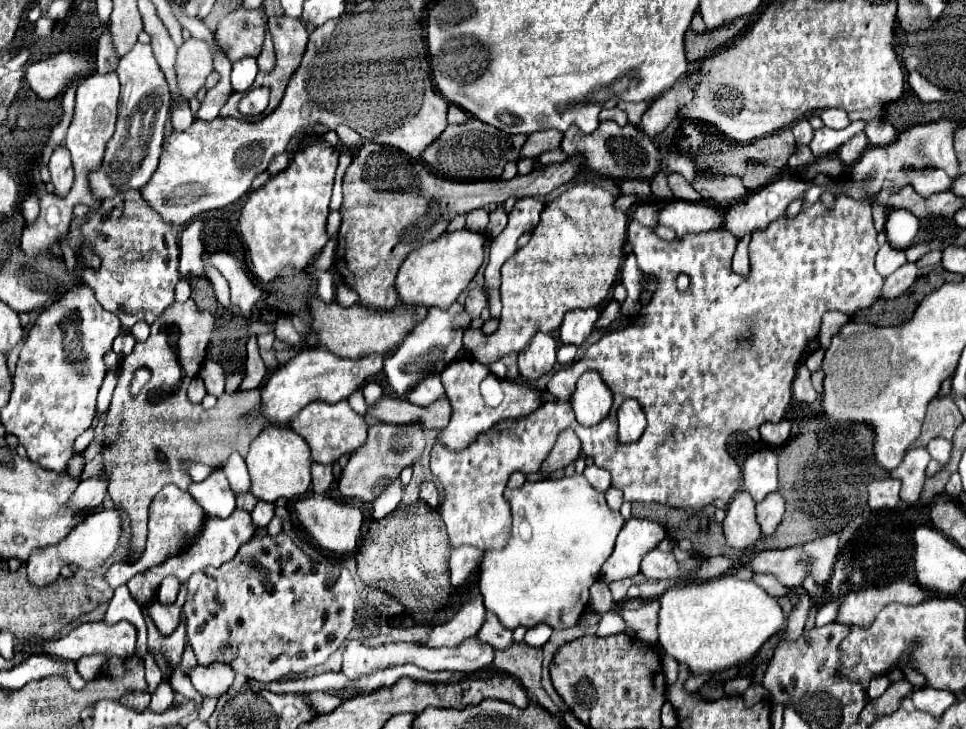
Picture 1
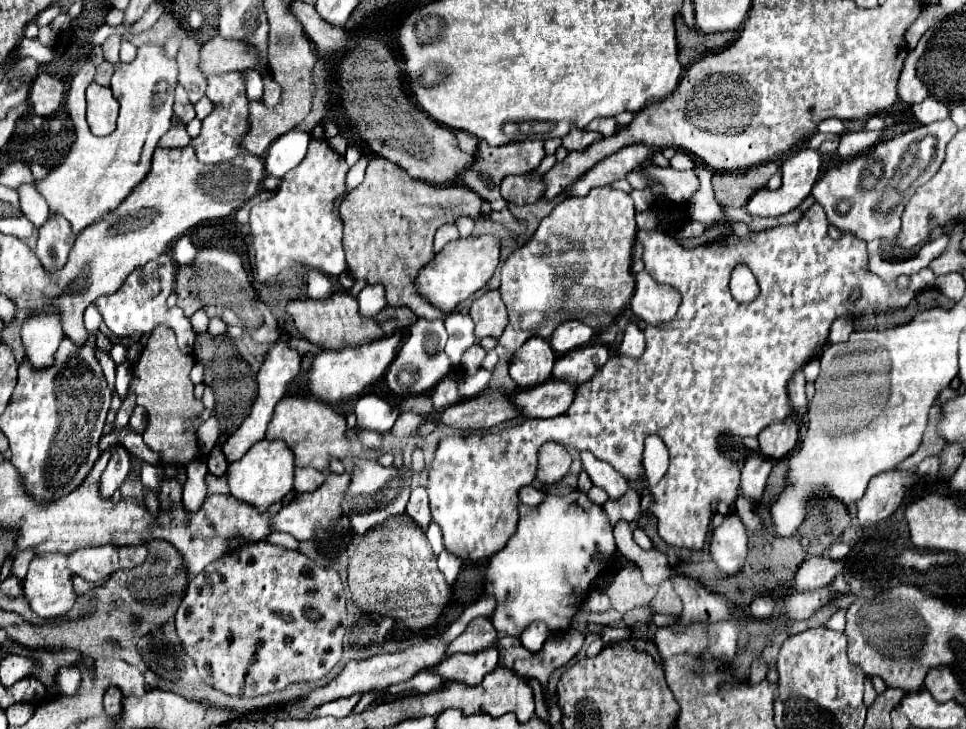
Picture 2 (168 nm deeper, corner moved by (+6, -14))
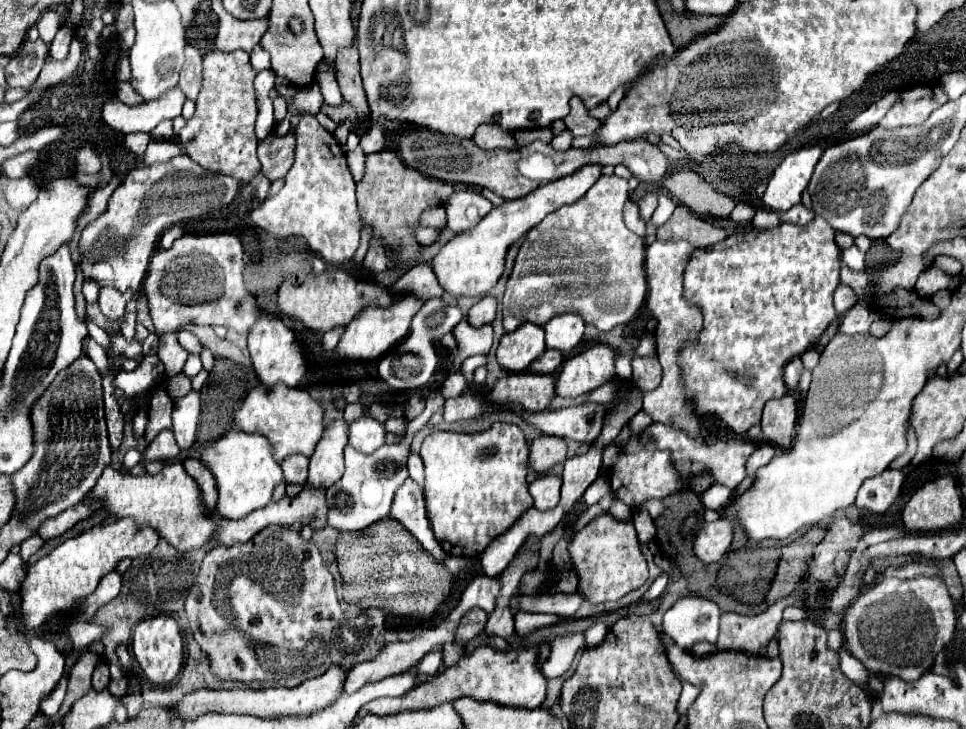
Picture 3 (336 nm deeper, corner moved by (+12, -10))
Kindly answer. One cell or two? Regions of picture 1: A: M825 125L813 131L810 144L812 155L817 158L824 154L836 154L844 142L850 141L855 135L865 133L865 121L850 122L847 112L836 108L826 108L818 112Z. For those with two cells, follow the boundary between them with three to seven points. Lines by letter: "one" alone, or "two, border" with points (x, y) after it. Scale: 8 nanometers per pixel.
A: two, border (850, 122), (845, 127), (838, 129), (827, 127), (825, 124)

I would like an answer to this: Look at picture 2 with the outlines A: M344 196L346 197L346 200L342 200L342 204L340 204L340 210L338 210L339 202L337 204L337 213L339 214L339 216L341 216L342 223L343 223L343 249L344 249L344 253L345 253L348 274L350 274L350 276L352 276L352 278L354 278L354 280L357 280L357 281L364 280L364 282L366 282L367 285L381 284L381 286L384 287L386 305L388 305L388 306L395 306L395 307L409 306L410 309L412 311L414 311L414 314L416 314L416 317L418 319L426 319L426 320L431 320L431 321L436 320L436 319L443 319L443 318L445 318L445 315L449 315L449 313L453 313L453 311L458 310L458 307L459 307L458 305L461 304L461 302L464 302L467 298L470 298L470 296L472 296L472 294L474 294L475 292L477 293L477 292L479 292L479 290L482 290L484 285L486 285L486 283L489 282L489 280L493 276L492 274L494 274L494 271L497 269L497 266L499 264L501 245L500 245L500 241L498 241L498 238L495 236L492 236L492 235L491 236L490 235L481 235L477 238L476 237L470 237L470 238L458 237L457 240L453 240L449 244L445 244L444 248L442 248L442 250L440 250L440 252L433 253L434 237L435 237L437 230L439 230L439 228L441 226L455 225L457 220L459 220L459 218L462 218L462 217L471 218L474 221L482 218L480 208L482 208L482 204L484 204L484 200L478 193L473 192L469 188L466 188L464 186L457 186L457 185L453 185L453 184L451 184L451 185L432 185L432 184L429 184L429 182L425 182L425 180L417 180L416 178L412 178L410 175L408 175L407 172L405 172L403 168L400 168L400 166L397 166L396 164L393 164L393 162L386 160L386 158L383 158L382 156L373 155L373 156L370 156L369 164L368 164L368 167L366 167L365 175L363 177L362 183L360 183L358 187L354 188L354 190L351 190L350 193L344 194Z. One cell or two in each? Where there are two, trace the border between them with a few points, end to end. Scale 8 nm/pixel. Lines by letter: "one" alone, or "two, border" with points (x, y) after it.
A: two, border (435, 253), (414, 275), (412, 285), (414, 291), (420, 297), (445, 314)

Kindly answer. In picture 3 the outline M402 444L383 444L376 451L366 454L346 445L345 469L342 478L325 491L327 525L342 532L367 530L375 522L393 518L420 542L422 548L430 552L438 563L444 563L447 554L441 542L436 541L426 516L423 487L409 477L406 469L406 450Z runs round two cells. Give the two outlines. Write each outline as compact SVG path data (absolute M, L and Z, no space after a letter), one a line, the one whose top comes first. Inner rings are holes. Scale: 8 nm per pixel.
M383 444L376 451L366 454L346 445L342 478L325 491L327 525L342 532L357 532L388 518L398 487L409 478L406 448L408 446L402 444Z
M412 478L405 479L398 487L392 503L389 518L400 522L412 537L420 542L422 548L430 552L438 563L444 563L447 554L442 549L441 542L436 541L434 533L426 516L423 487Z

